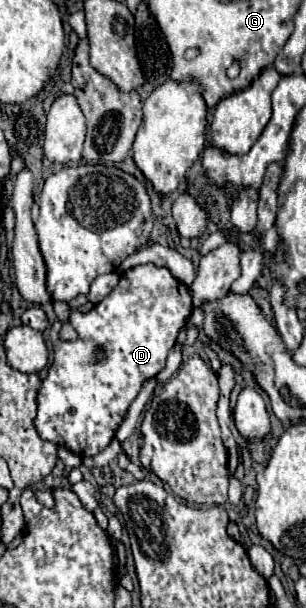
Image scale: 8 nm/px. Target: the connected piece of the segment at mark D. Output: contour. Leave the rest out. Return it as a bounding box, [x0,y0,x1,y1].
[36,263,192,457]

